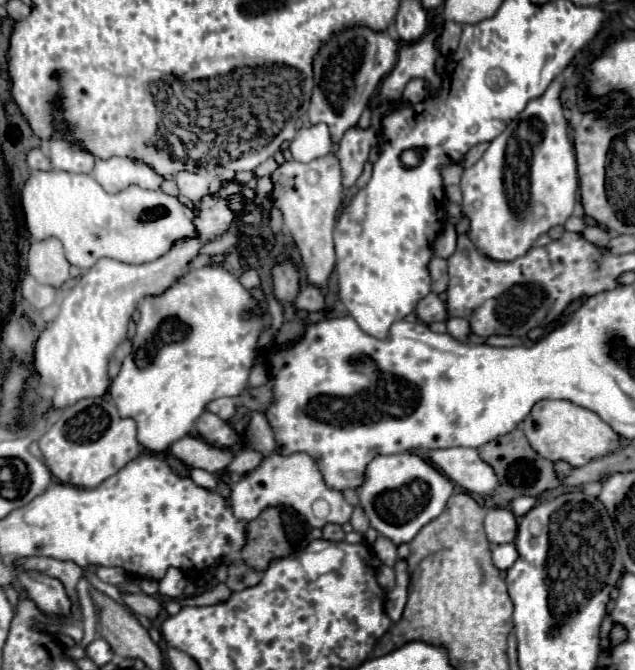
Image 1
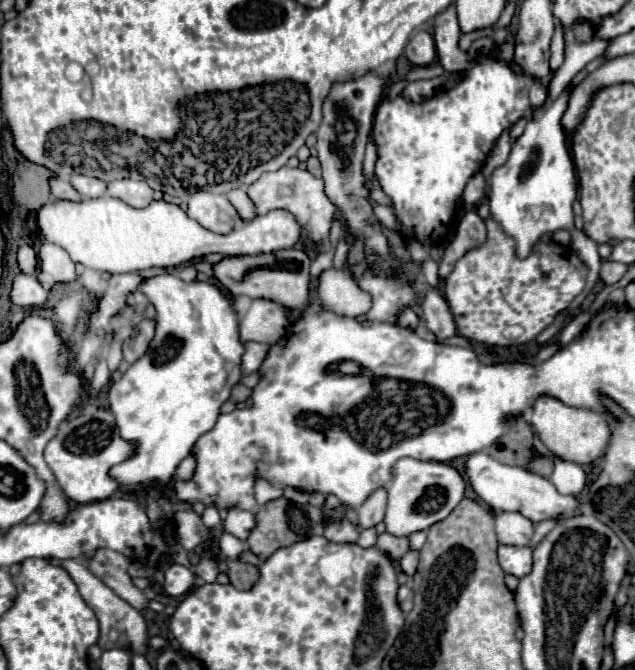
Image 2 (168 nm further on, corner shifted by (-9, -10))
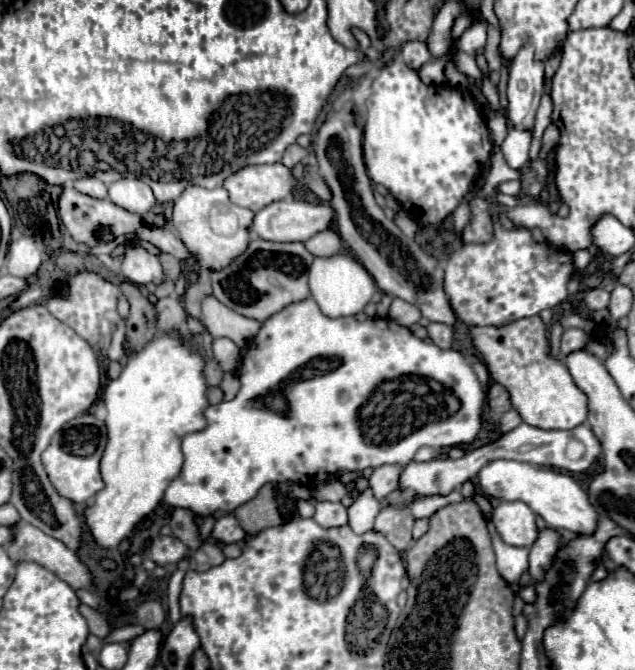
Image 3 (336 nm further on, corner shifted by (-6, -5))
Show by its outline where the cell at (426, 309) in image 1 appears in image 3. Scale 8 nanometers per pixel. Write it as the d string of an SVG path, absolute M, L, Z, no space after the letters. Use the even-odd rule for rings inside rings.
M429 324L427 326L427 332L429 332L429 338L435 346L441 346L443 350L445 348L451 348L453 344L453 328L451 326L445 326L445 324Z

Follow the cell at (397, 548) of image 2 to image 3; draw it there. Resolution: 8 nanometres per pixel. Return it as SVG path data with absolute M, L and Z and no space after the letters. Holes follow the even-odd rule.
M395 502L381 508L375 520L375 530L381 532L397 550L403 552L413 542L413 524L415 518L411 514L411 506L401 506L401 502Z

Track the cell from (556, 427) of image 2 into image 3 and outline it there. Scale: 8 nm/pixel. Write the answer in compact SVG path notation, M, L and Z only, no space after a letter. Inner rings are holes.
M521 318L517 322L511 322L509 326L471 326L471 338L473 346L481 358L481 362L487 366L491 380L499 382L501 386L507 388L511 396L513 408L519 412L523 422L545 428L545 430L569 430L587 420L587 398L585 394L575 386L567 366L549 354L549 340L547 340L547 326L537 318Z

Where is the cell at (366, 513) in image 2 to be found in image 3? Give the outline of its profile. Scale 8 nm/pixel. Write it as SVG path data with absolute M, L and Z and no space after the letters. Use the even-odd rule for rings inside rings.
M379 466L369 476L369 488L375 492L377 500L383 500L397 488L397 478L401 476L403 466Z

